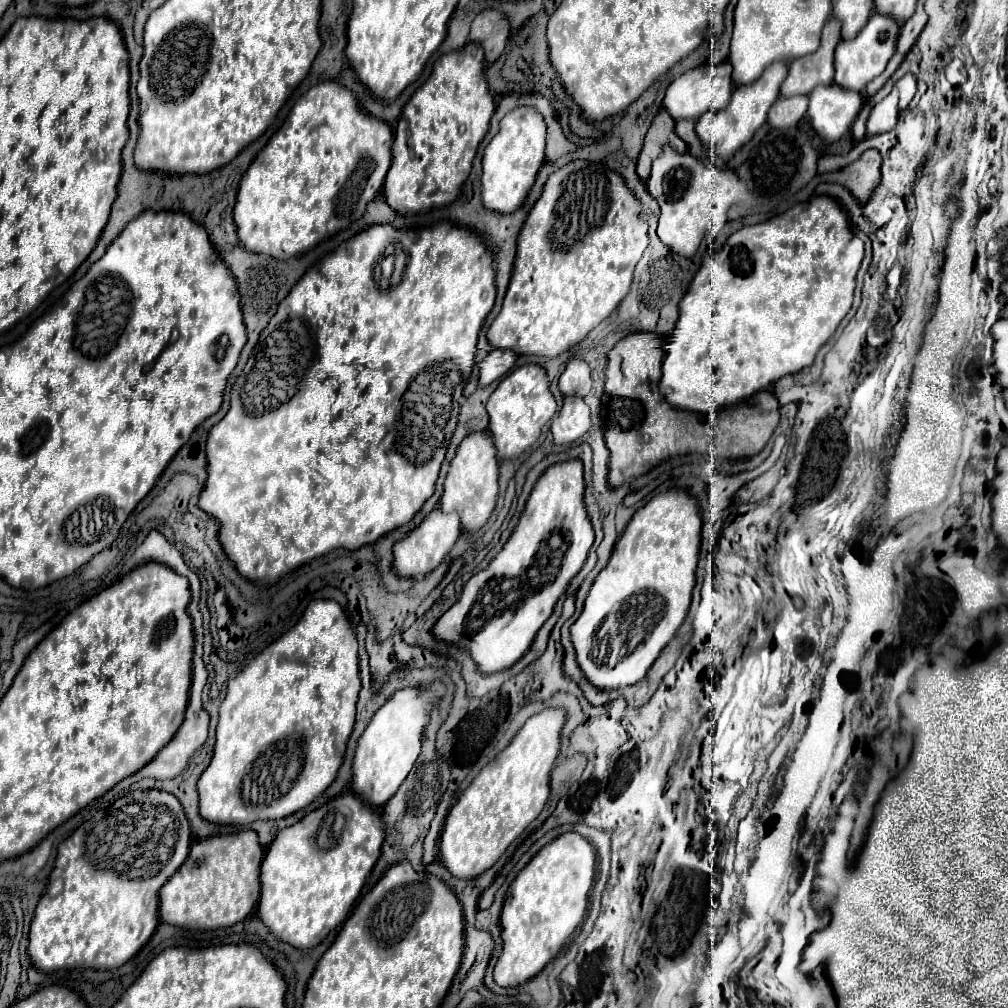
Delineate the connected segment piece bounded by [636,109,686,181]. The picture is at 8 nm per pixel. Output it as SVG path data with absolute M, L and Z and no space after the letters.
M662 109L654 117L654 121L652 121L648 133L646 133L646 139L644 139L644 149L642 149L642 153L638 157L638 165L636 165L638 177L642 181L648 179L650 165L662 153L664 147L672 147L678 153L686 151L686 143L674 133L674 119L668 115L666 109Z

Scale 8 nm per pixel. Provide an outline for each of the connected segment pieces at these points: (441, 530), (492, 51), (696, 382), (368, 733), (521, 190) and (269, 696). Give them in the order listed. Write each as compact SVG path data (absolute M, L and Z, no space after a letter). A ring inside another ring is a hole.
M434 509L408 537L394 543L394 561L392 561L392 565L394 565L396 573L400 577L406 577L406 579L430 573L432 569L436 569L442 563L442 559L454 547L458 535L460 535L458 515L452 515L452 513L446 515L440 509Z
M486 9L478 13L476 19L472 21L470 41L482 43L486 63L494 63L502 55L508 35L510 35L508 19L494 9Z
M812 197L810 201L798 203L782 215L776 215L776 217L764 221L764 223L744 225L742 229L732 233L728 237L728 241L722 245L722 249L710 253L708 263L706 263L708 277L702 281L702 275L696 273L696 277L692 279L692 283L688 287L688 293L680 301L680 317L676 321L676 327L672 329L670 337L666 337L666 341L662 345L666 355L664 355L664 361L662 361L660 393L676 409L688 409L688 411L707 415L724 407L736 405L740 401L748 399L750 395L772 387L784 375L790 375L790 373L796 373L804 367L810 367L814 363L818 349L832 337L832 333L836 331L836 327L840 325L840 321L848 313L848 309L852 307L854 289L856 289L856 273L858 273L858 267L862 263L862 255L864 255L862 239L858 239L852 233L848 215L840 207L840 203L834 201L832 197Z
M400 689L386 701L358 739L352 763L352 789L372 807L382 807L400 787L420 755L424 723L428 723L428 695Z
M518 107L500 121L500 131L482 155L482 203L488 211L512 213L526 199L538 169L544 165L544 119L532 107Z
M316 599L312 601L302 619L298 621L298 625L294 625L290 631L286 631L278 641L270 643L256 659L252 659L244 671L240 671L236 675L236 679L232 679L228 683L226 689L226 697L220 703L218 711L220 711L220 719L218 719L218 727L216 727L216 747L214 747L214 757L210 761L210 765L204 769L204 773L198 779L198 793L200 793L200 815L202 819L208 819L210 823L218 823L218 825L246 825L252 823L256 819L282 819L286 815L296 813L298 809L304 809L306 805L310 805L316 797L320 797L330 783L336 779L338 769L342 765L342 757L346 751L346 741L352 733L352 725L354 725L354 715L356 715L356 701L358 701L358 693L360 693L360 677L358 677L358 641L354 635L352 625L348 623L348 617L344 613L344 609L332 601L332 599ZM224 759L256 759L254 763L224 763Z

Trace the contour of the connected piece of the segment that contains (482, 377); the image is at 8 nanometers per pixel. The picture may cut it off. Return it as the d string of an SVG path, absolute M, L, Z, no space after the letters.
M494 349L488 353L488 357L478 365L478 385L490 385L492 381L504 377L516 363L516 353L512 349Z

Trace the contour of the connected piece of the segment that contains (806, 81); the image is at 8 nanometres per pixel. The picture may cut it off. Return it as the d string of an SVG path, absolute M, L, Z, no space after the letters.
M830 17L822 29L818 51L794 59L788 77L780 87L780 97L808 95L816 85L828 85L834 79L834 49L840 41L840 21Z

